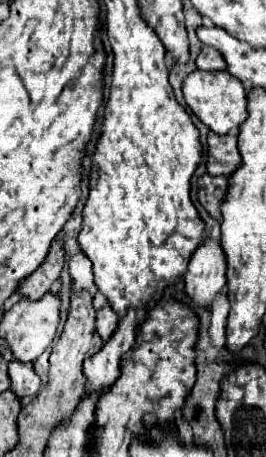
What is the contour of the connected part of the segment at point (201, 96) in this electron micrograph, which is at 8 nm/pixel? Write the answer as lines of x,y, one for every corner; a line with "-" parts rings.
201,47
195,65
197,69
183,79
183,97
187,107
217,135
239,129
239,125
247,119
247,97
243,83
237,77
231,77
227,71
219,71
227,65
215,47

